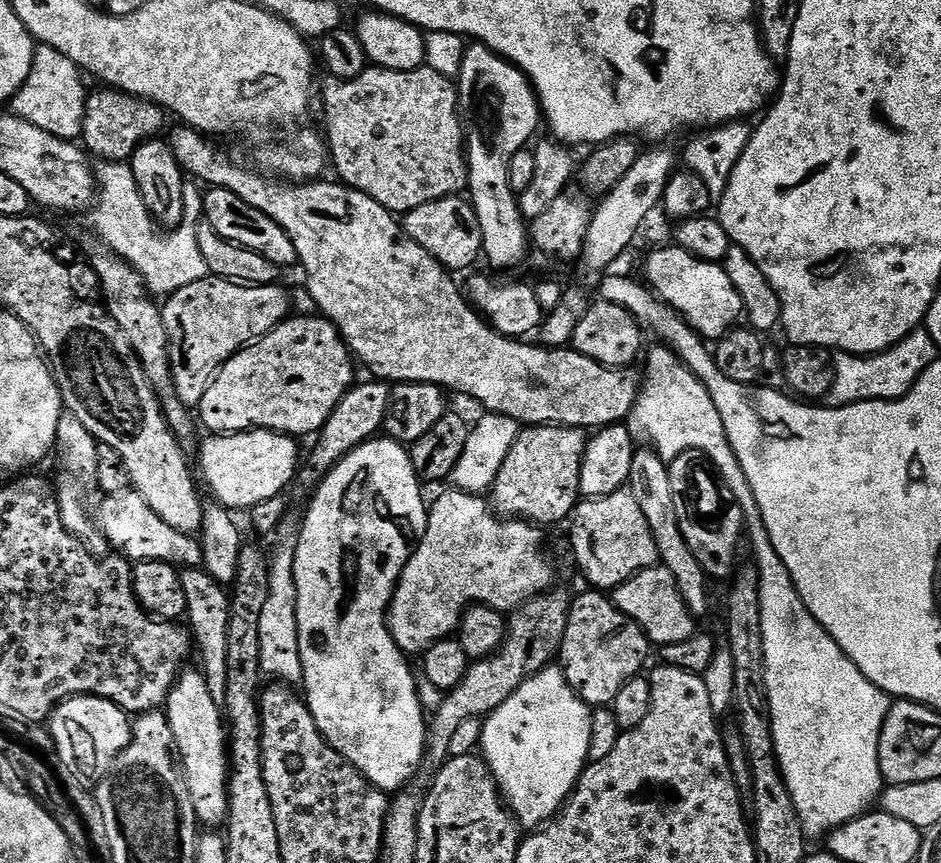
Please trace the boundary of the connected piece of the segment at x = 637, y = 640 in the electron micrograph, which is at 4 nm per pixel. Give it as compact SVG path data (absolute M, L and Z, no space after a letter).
M587 590L572 601L572 608L568 612L566 634L562 638L562 646L558 653L558 667L564 671L566 682L590 706L611 706L618 690L630 682L630 678L641 675L644 663L648 660L650 645L648 635L613 602L611 595L600 590Z

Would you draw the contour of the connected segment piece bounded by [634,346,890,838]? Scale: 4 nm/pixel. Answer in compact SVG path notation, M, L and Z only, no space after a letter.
M657 346L648 352L648 361L644 364L644 376L642 372L642 387L640 395L636 398L636 406L634 409L635 427L648 435L647 443L656 449L658 455L670 462L674 458L678 458L678 454L682 454L686 449L693 448L699 452L704 452L712 460L712 465L720 472L720 477L726 482L726 486L730 486L730 490L734 490L734 498L738 502L738 506L742 506L742 514L744 515L744 527L746 529L747 543L752 543L752 552L754 563L760 570L760 601L762 602L762 638L764 639L764 649L766 650L766 690L768 691L768 705L772 707L772 737L774 738L774 746L776 747L776 757L780 763L780 773L784 776L786 786L790 790L790 798L794 798L794 806L798 810L798 818L800 823L804 825L805 837L812 836L827 837L833 829L842 827L844 823L858 819L859 816L868 812L879 801L882 791L882 777L880 774L880 731L884 725L884 719L890 707L890 697L888 693L883 692L874 682L870 682L862 674L862 670L858 670L858 666L854 666L854 662L846 655L840 647L832 641L832 637L820 627L820 623L813 618L808 612L808 607L802 602L802 598L798 594L798 590L794 586L794 582L790 578L790 570L786 570L786 566L782 562L782 558L778 558L778 550L774 550L774 546L770 542L770 534L764 525L762 518L762 510L758 506L758 502L754 498L754 490L750 490L750 482L746 478L746 474L742 470L742 466L738 462L738 458L734 454L734 450L730 446L730 442L726 438L726 430L722 426L722 414L718 414L718 406L714 406L714 398L710 398L710 394L706 390L706 386L702 386L702 382L693 374L692 371L679 358L675 352L667 346Z

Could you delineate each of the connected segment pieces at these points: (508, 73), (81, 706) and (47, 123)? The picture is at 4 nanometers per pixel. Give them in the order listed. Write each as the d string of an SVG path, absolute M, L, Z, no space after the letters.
M473 43L464 53L462 70L458 77L458 96L461 101L469 100L472 103L472 128L470 124L466 132L467 191L472 192L470 203L480 219L480 229L484 239L482 256L496 268L508 268L511 264L518 263L523 258L524 251L529 251L530 248L530 228L524 213L520 211L517 193L513 192L510 186L508 177L510 158L525 151L529 147L528 139L535 134L539 124L541 127L540 101L536 98L532 83L519 68L515 68L509 60L504 60L496 52L489 50L486 45L477 43Z
M71 696L52 709L52 740L64 768L80 780L98 782L105 776L122 750L132 741L129 713L120 705L100 696Z
M40 44L30 66L30 78L14 97L15 115L29 120L34 126L46 130L63 140L75 141L84 131L84 101L86 99L85 77L80 67L62 50L49 44Z

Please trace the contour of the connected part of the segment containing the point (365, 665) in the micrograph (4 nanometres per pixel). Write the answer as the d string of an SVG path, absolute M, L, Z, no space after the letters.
M373 438L364 444L359 444L354 451L346 454L330 470L326 479L320 481L315 489L316 497L308 508L303 522L299 525L296 557L294 558L294 582L298 590L298 654L302 658L302 692L318 730L326 738L326 742L342 758L351 764L366 777L378 790L395 794L405 787L404 784L416 771L421 771L424 762L424 747L428 741L428 720L424 708L420 705L420 692L416 689L416 676L412 673L409 657L394 642L392 632L388 628L388 609L392 607L392 596L396 593L396 583L400 581L402 570L411 558L412 552L420 543L428 525L429 505L424 504L424 496L420 493L422 481L416 475L412 465L409 449L391 438Z

